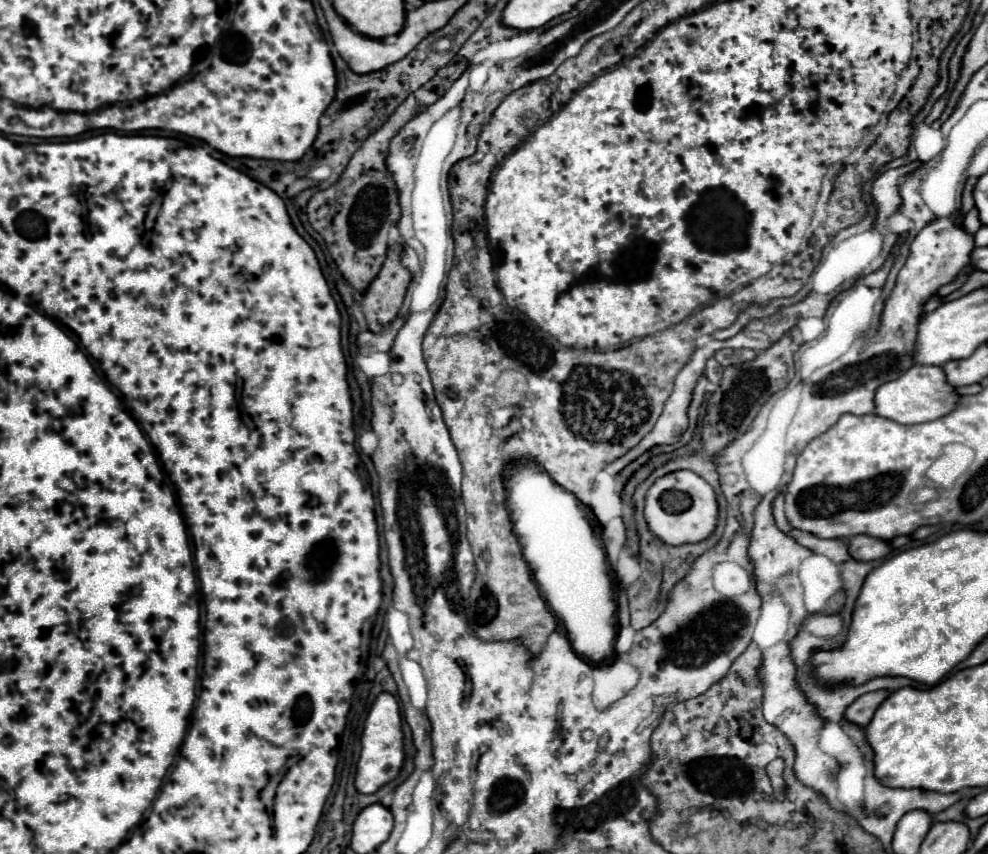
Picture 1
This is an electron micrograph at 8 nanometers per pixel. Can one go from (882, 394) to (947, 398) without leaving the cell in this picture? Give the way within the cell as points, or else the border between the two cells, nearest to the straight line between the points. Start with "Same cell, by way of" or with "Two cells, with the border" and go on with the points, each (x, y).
Same cell, by way of (929, 390)

